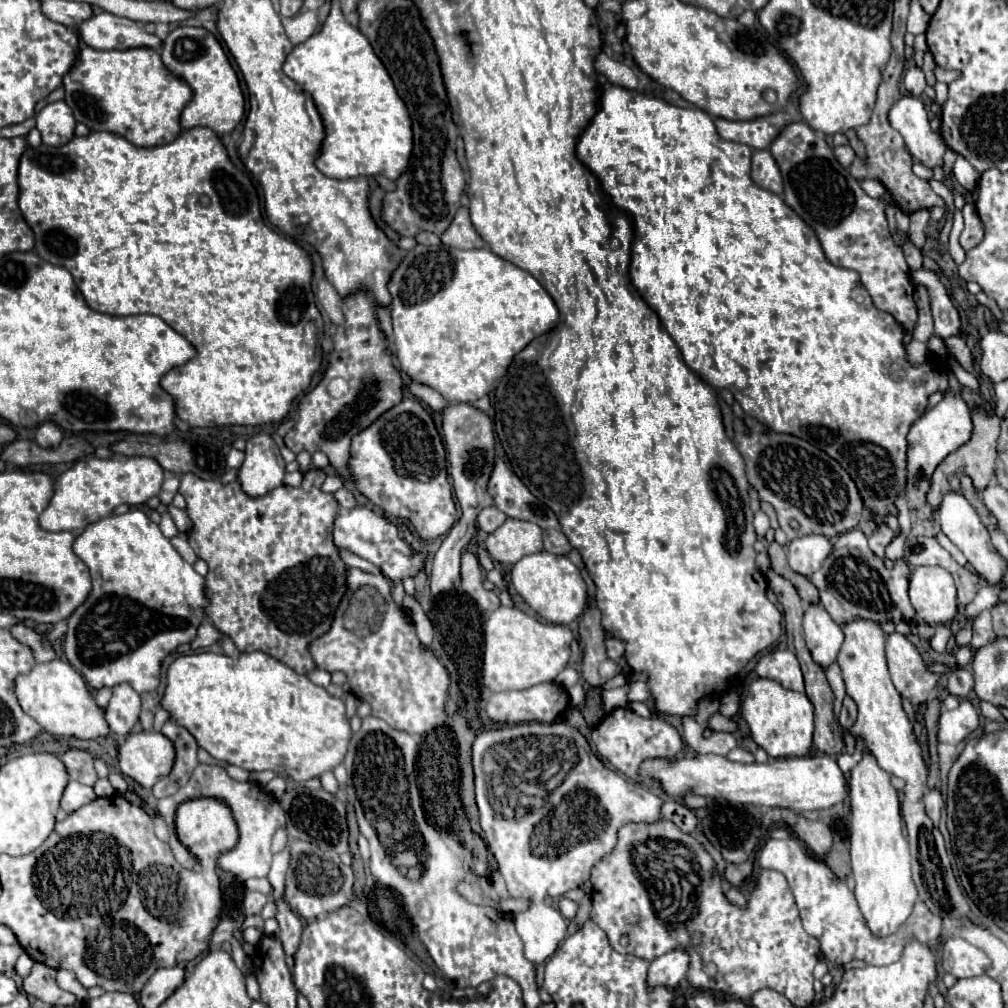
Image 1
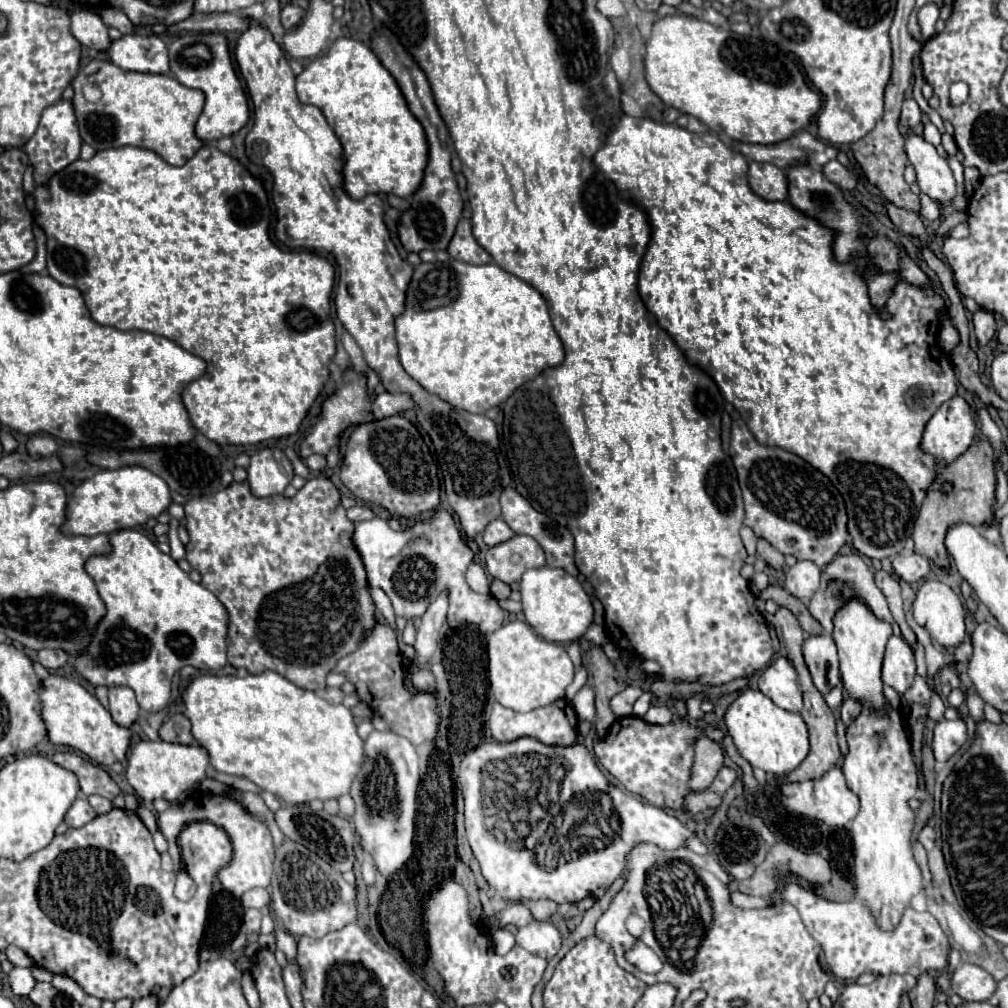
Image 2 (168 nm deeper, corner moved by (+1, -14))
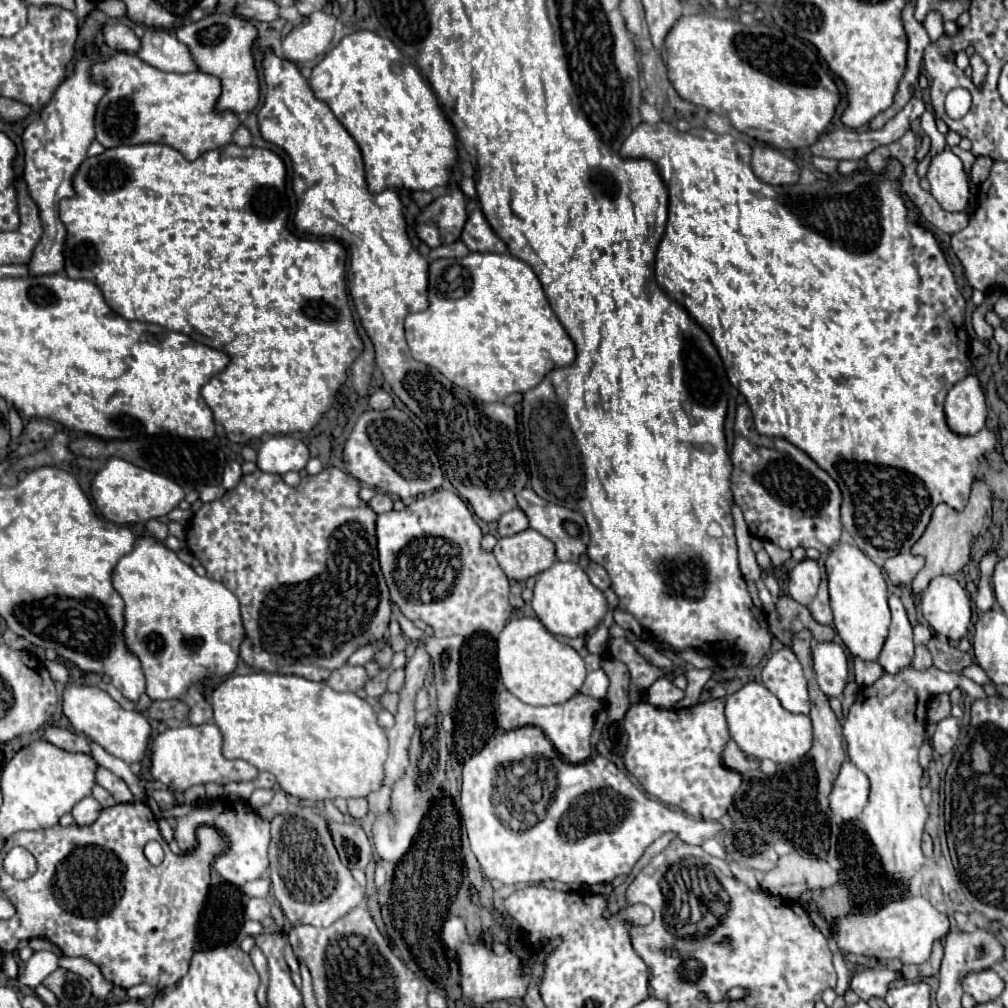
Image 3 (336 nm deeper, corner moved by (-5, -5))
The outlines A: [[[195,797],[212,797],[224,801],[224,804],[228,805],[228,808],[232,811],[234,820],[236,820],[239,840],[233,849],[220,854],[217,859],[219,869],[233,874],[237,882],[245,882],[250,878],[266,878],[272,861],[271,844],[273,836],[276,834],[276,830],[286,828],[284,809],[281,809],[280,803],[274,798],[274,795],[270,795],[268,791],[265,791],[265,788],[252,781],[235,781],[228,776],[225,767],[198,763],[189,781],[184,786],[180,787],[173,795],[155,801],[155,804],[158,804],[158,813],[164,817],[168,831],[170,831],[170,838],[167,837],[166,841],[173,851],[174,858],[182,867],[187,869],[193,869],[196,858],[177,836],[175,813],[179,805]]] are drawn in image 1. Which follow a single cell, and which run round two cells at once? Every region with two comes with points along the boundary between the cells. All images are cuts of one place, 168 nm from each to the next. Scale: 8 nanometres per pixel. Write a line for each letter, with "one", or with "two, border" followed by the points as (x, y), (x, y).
A: one

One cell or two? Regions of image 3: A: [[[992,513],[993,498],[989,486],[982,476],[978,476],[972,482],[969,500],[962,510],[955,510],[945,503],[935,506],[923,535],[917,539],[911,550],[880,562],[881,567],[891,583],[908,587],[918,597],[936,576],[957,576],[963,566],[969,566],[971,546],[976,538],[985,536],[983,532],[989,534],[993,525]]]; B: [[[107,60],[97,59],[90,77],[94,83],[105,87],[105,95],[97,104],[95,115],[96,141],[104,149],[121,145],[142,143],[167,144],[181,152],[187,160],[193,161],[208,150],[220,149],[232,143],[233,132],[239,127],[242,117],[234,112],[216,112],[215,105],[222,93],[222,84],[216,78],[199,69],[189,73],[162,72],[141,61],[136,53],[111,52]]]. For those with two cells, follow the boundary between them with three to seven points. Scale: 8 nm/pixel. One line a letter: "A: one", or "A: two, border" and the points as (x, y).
A: two, border (910, 551), (914, 554), (922, 555), (925, 561), (908, 587)
B: one

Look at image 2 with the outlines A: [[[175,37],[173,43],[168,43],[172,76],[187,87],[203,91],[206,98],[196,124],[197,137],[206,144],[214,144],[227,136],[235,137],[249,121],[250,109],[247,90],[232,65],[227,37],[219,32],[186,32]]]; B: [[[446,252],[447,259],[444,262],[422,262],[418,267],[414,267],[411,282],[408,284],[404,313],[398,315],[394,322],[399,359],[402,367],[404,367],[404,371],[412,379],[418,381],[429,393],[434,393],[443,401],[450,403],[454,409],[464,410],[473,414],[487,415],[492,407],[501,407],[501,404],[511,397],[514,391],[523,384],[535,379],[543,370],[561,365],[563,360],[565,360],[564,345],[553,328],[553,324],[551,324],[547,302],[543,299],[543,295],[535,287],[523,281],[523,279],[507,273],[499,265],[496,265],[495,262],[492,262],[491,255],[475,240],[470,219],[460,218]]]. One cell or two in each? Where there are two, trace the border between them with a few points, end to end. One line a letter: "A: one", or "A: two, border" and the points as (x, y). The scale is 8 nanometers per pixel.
A: one
B: two, border (447, 257), (475, 264), (491, 262)

